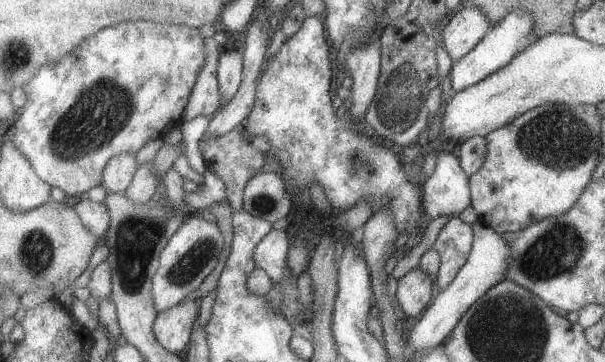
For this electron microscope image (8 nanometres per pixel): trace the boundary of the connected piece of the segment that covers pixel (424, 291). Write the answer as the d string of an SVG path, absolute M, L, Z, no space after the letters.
M418 268L411 269L397 280L395 297L406 316L418 318L434 293L434 279Z

